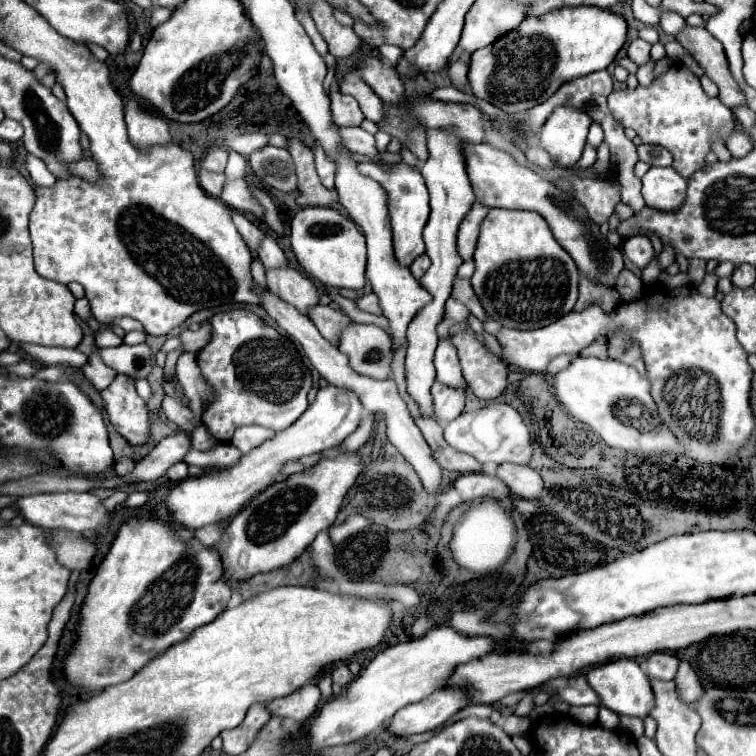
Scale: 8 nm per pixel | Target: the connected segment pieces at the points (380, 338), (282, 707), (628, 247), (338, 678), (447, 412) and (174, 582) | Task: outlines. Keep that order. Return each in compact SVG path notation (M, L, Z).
M352 322L340 336L340 352L348 354L350 366L358 374L374 376L380 380L392 376L392 338L378 326Z
M308 682L304 684L304 688L298 688L288 696L268 702L268 708L274 716L288 716L294 718L296 722L304 722L310 714L314 714L318 702L320 702L320 690L314 682Z
M632 236L624 242L624 254L642 270L654 258L656 252L646 236Z
M340 662L340 664L334 664L334 666L332 666L332 678L334 678L334 682L338 682L340 686L346 686L354 676L352 676L352 672L348 670L346 662Z
M438 380L432 384L432 398L434 416L440 422L450 422L464 410L464 392L456 392L456 388L448 388Z
M132 518L122 524L116 540L110 546L110 552L90 580L88 594L80 608L76 642L62 660L62 674L72 686L92 692L124 682L154 656L172 644L186 640L196 628L212 622L220 612L226 610L228 600L230 588L226 580L222 580L222 564L214 548L206 548L198 540L182 542L170 538L166 524L160 520Z

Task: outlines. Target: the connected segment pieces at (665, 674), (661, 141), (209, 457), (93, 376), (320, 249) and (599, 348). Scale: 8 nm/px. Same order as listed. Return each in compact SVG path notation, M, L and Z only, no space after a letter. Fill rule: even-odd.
M654 652L646 660L646 674L648 678L660 678L660 680L672 680L676 676L676 668L680 664L680 658L668 652Z
M672 64L650 86L614 90L608 96L608 108L612 116L624 128L632 128L644 144L658 144L668 148L674 156L672 166L684 178L690 178L694 172L704 168L714 140L726 142L728 136L736 130L732 110L726 108L718 98L708 96L694 72L680 64Z
M218 442L212 450L206 450L206 452L200 452L200 450L194 450L186 454L184 462L186 464L196 464L200 468L224 468L228 464L234 464L238 458L242 456L242 452L230 444L230 442Z
M98 350L88 356L88 362L82 366L82 372L86 374L88 380L92 380L94 388L96 388L98 392L104 390L104 388L116 378L116 372L114 372L112 368L108 368L108 366L100 360Z
M300 208L290 224L290 246L302 270L324 286L362 288L366 270L366 242L356 224L334 208Z
M598 338L594 344L590 344L588 348L584 348L580 352L580 356L584 358L590 358L590 356L596 356L600 360L606 360L608 358L608 346L606 346L606 340L604 338Z

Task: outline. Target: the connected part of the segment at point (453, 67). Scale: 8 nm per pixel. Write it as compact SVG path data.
M456 60L448 66L448 76L450 76L452 86L462 90L462 92L464 92L464 86L466 86L466 70L468 70L468 66L462 60Z

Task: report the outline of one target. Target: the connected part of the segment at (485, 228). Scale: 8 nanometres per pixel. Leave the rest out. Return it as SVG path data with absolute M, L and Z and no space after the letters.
M490 208L488 216L480 226L478 246L474 252L476 270L472 276L472 288L480 298L484 310L502 326L514 330L534 330L544 328L558 320L560 316L568 314L578 298L578 268L572 256L556 242L552 236L546 220L536 212L526 210L504 210L504 208Z

